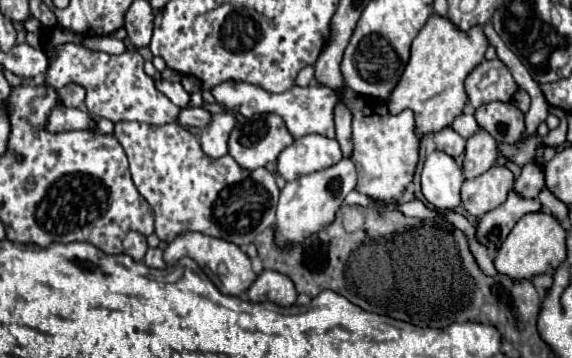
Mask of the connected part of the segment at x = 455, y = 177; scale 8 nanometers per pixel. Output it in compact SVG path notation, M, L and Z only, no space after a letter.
M435 150L427 156L421 172L421 188L427 202L437 210L453 210L461 204L459 190L463 180L461 168L449 154Z

